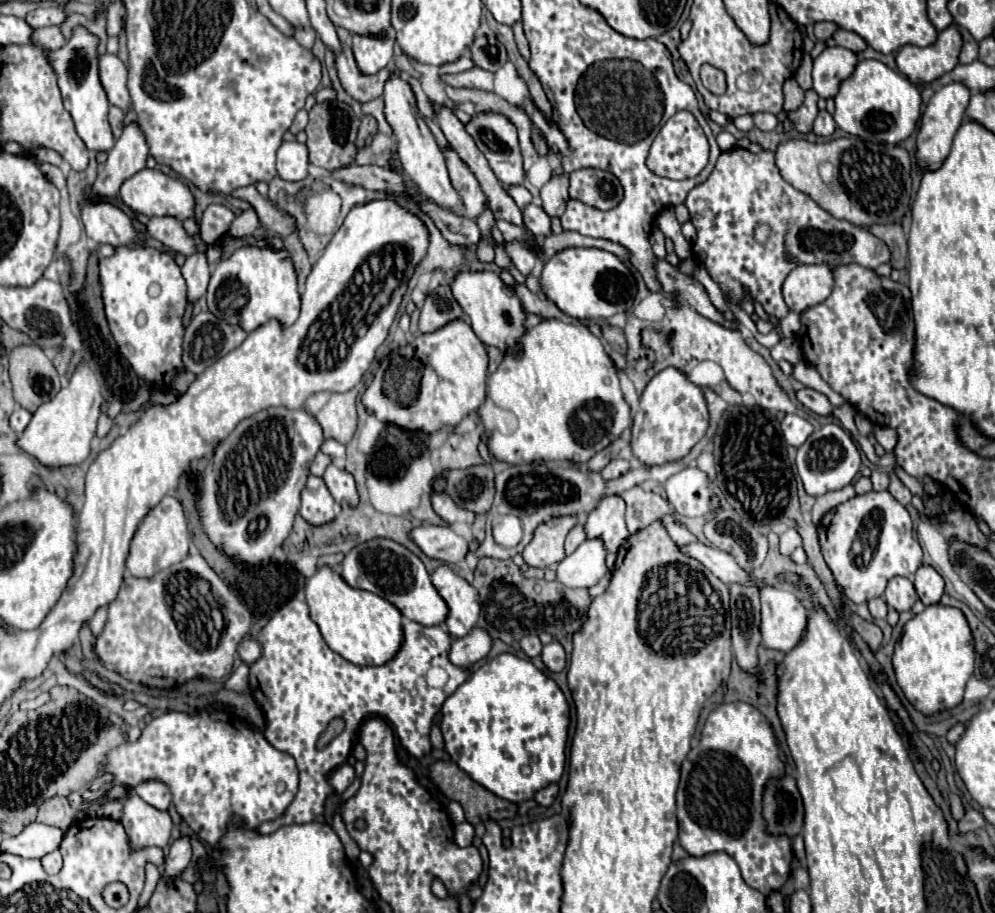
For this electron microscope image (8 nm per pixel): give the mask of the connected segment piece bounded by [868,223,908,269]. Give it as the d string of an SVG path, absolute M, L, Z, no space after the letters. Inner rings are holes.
M888 223L888 225L870 225L868 231L872 235L876 235L878 239L886 241L886 245L890 247L892 251L892 261L890 265L894 269L904 269L906 265L906 233L902 231L902 225L900 223Z

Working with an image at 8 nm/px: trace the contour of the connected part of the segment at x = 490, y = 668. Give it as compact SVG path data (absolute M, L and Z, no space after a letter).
M502 653L474 669L470 679L464 681L444 701L440 729L444 735L446 753L462 771L466 771L490 793L506 801L518 803L522 799L532 799L538 789L556 783L562 777L566 763L564 751L568 739L568 723L570 709L560 687L548 675L538 671L528 659Z

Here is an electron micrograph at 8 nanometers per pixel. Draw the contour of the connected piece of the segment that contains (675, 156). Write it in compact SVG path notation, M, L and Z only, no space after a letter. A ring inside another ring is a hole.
M680 111L672 119L668 119L668 123L660 129L658 137L652 143L646 165L656 175L666 175L668 179L688 179L696 177L704 169L706 159L708 159L708 141L702 127L698 125L692 113Z

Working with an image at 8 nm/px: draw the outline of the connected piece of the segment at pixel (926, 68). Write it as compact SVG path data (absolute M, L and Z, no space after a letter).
M956 25L944 29L932 47L904 45L896 53L896 65L916 85L930 85L958 65L962 37Z

